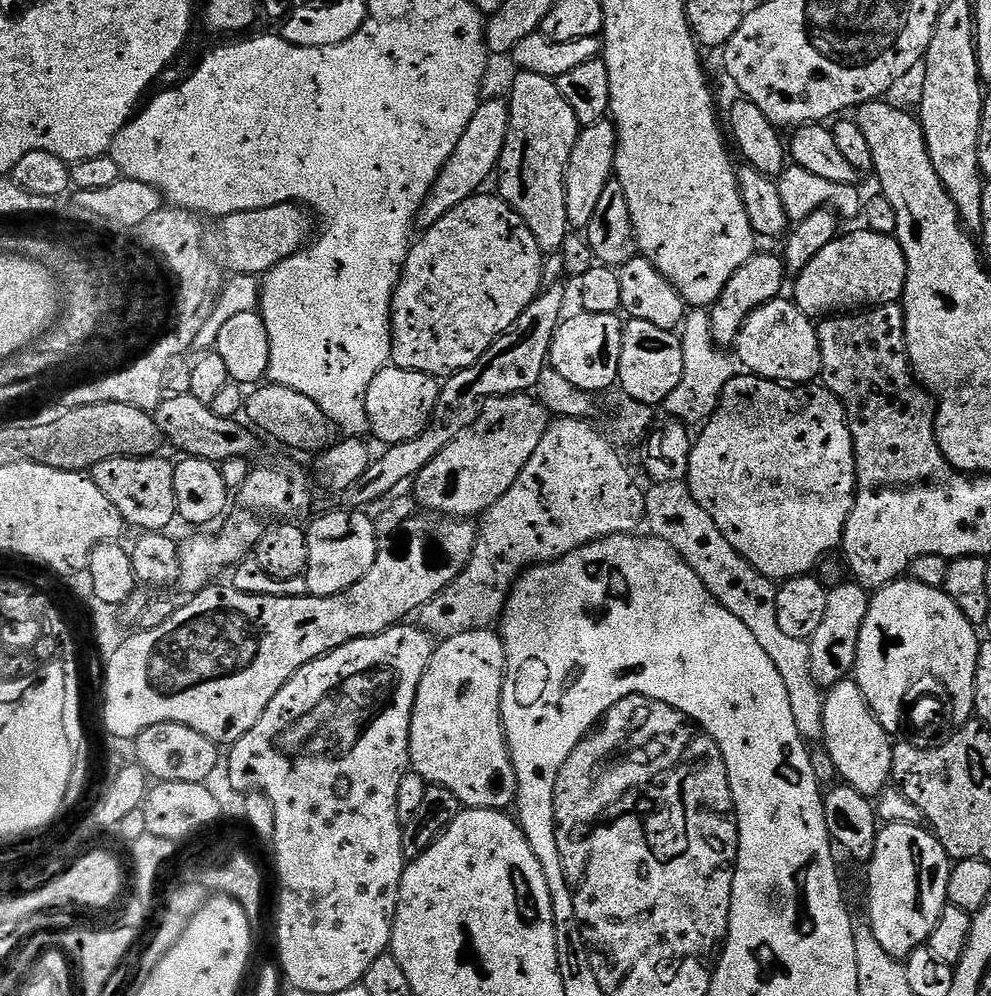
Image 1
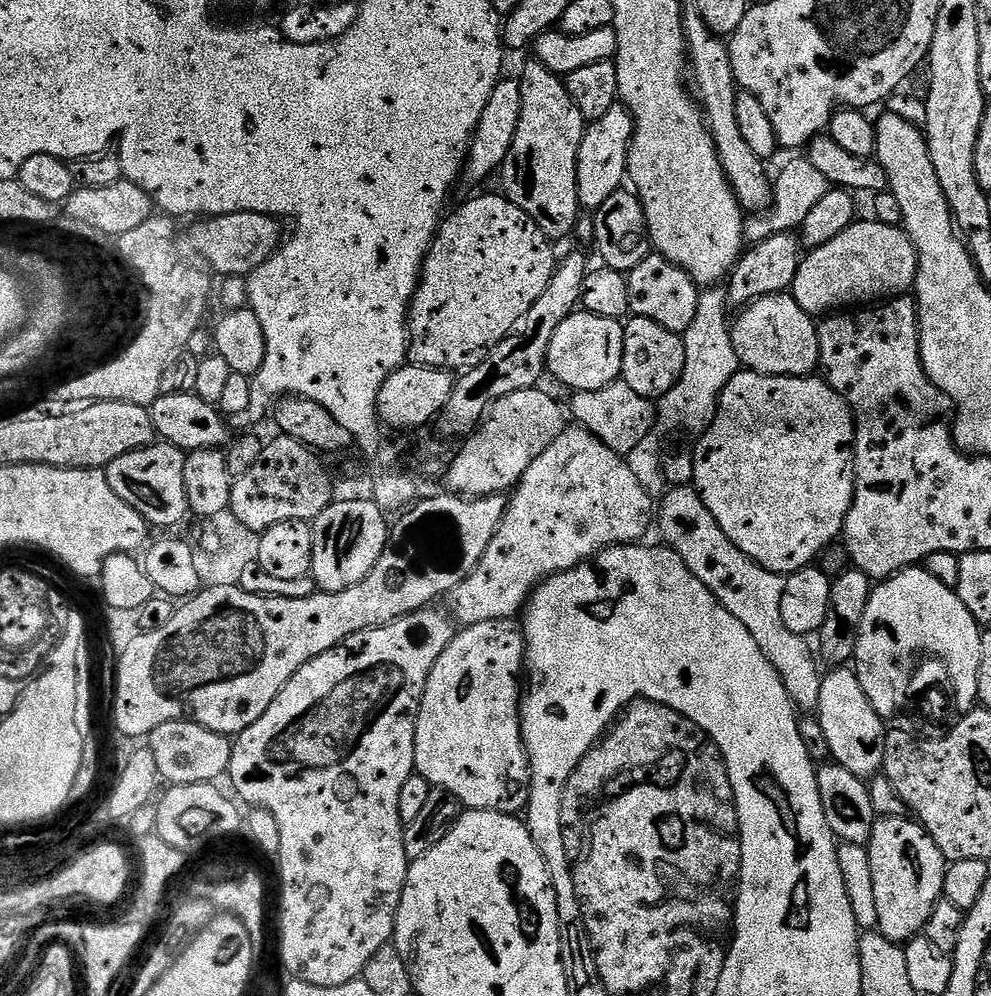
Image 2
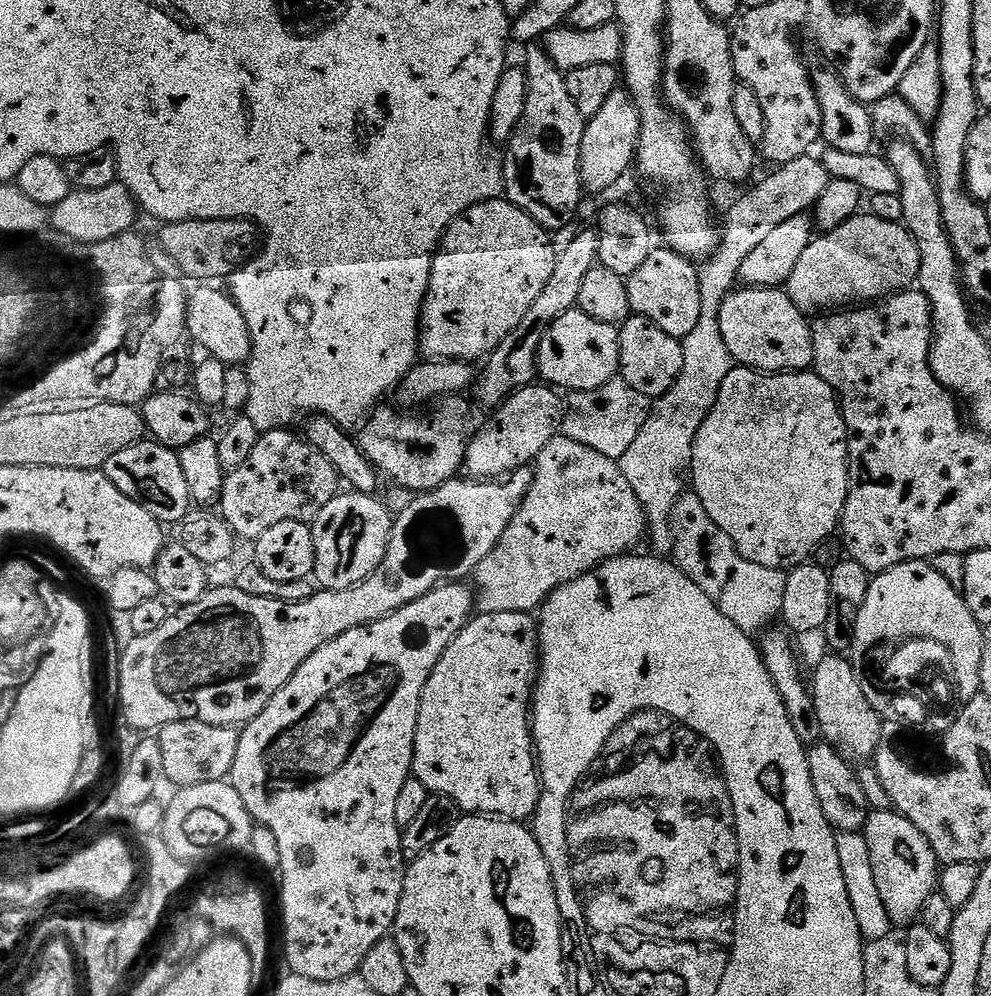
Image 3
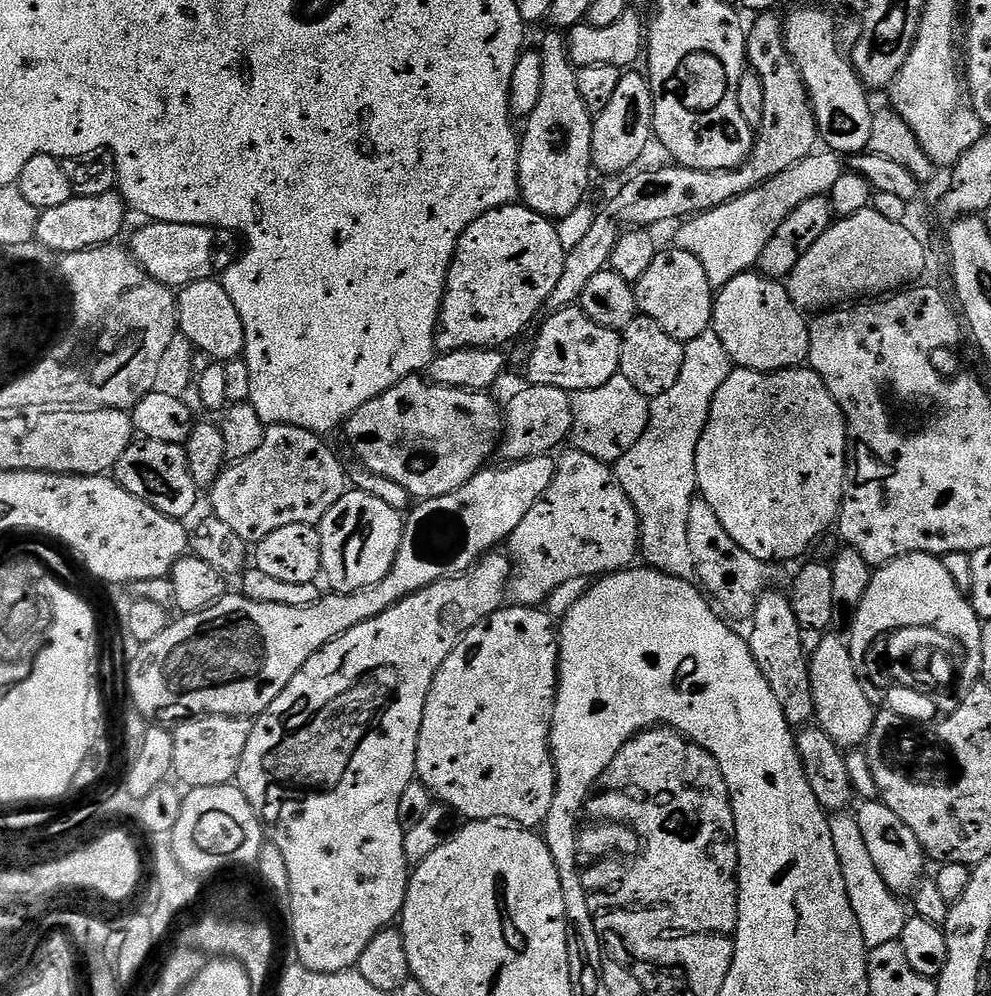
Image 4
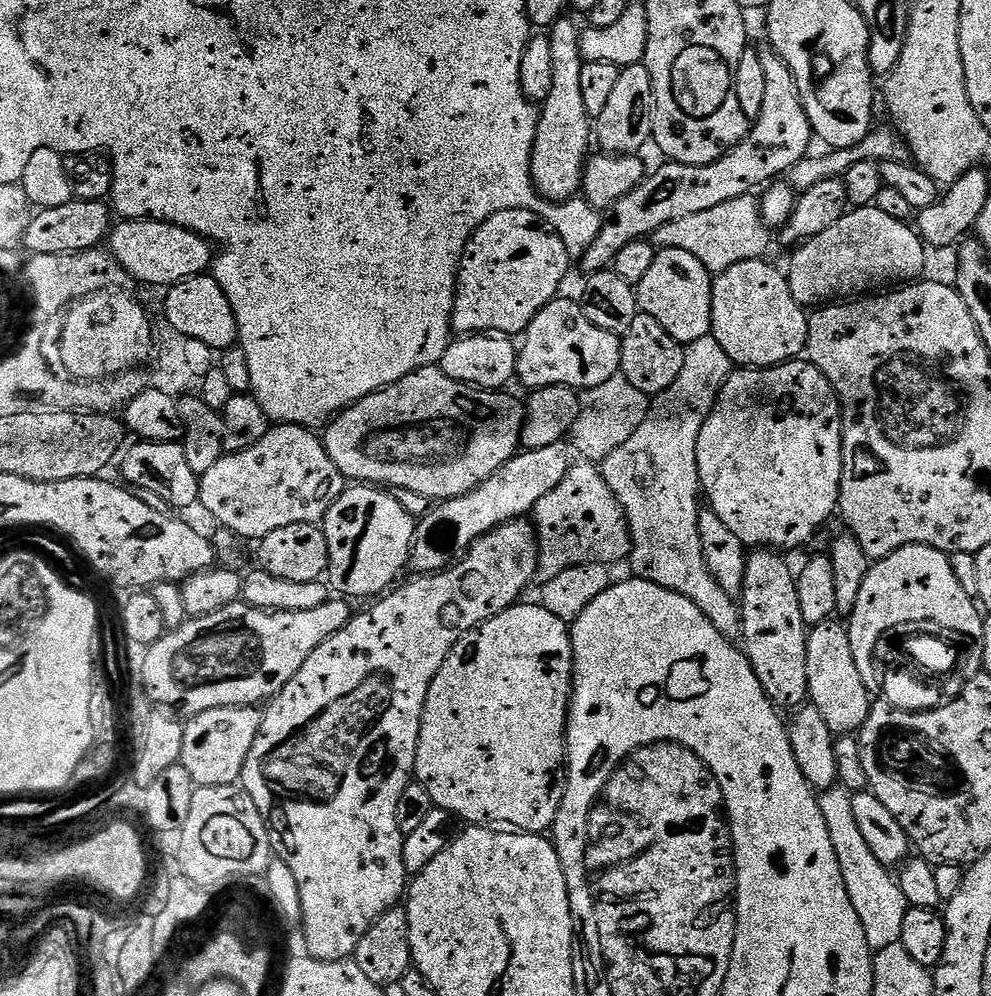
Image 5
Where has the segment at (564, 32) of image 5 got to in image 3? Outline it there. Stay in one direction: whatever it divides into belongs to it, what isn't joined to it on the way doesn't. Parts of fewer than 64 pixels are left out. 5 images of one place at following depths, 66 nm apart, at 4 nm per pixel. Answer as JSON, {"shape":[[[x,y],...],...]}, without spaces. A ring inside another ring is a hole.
{"shape":[[[532,46],[527,49],[528,64],[528,101],[526,114],[522,114],[520,127],[512,135],[507,145],[508,161],[503,161],[504,196],[514,206],[518,206],[534,222],[547,228],[549,233],[559,233],[561,228],[567,228],[577,223],[579,202],[586,195],[582,174],[580,173],[580,159],[582,158],[582,138],[586,117],[574,106],[574,98],[570,98],[570,90],[566,90],[565,73],[553,64],[543,47]]]}

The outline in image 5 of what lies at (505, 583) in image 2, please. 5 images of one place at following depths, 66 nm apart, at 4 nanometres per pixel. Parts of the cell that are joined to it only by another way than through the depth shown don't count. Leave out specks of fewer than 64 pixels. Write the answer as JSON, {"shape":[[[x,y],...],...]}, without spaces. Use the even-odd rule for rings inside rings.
{"shape":[[[577,462],[568,469],[566,478],[536,503],[534,527],[540,554],[538,576],[541,581],[554,578],[580,564],[614,566],[632,555],[632,535],[624,508],[595,463]]]}

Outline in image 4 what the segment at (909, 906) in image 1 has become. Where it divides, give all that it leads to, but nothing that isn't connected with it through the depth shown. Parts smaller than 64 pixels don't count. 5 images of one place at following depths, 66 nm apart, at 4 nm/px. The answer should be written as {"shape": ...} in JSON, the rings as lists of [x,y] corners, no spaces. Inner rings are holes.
{"shape":[[[879,799],[865,800],[859,806],[861,808],[855,809],[854,815],[858,822],[858,830],[862,830],[862,838],[866,838],[866,846],[870,849],[870,858],[873,859],[874,866],[878,866],[886,886],[890,886],[892,892],[911,893],[925,875],[923,872],[926,855],[923,846],[919,844],[914,831]]]}

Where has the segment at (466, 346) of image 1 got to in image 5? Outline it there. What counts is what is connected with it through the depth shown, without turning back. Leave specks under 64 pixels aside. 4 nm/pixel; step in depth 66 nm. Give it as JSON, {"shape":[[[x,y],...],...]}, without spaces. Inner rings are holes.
{"shape":[[[525,208],[502,210],[488,216],[482,226],[470,238],[464,256],[460,260],[460,271],[456,273],[456,297],[452,311],[452,330],[456,334],[491,334],[502,332],[515,337],[523,333],[529,322],[551,300],[557,299],[560,287],[568,276],[570,257],[562,238],[549,225]]]}

